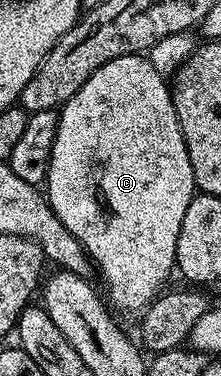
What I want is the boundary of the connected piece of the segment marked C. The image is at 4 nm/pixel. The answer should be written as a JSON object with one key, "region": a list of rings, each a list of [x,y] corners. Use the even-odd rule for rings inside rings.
{"region":[[[146,55],[122,56],[121,58],[113,58],[113,62],[105,62],[105,66],[97,69],[87,79],[85,86],[81,86],[81,90],[77,90],[77,94],[73,94],[73,98],[64,102],[63,107],[58,109],[58,113],[59,125],[53,142],[51,161],[47,163],[45,199],[65,226],[65,230],[69,230],[69,234],[73,238],[77,238],[77,242],[97,269],[97,276],[99,272],[100,278],[107,283],[105,296],[110,307],[116,313],[142,313],[154,302],[155,297],[164,291],[165,285],[163,283],[170,278],[171,272],[173,276],[176,271],[177,234],[181,234],[181,222],[185,218],[185,210],[189,210],[189,202],[197,195],[195,179],[193,178],[193,162],[189,162],[189,150],[185,146],[185,138],[181,134],[172,89],[165,77],[152,66]]]}

